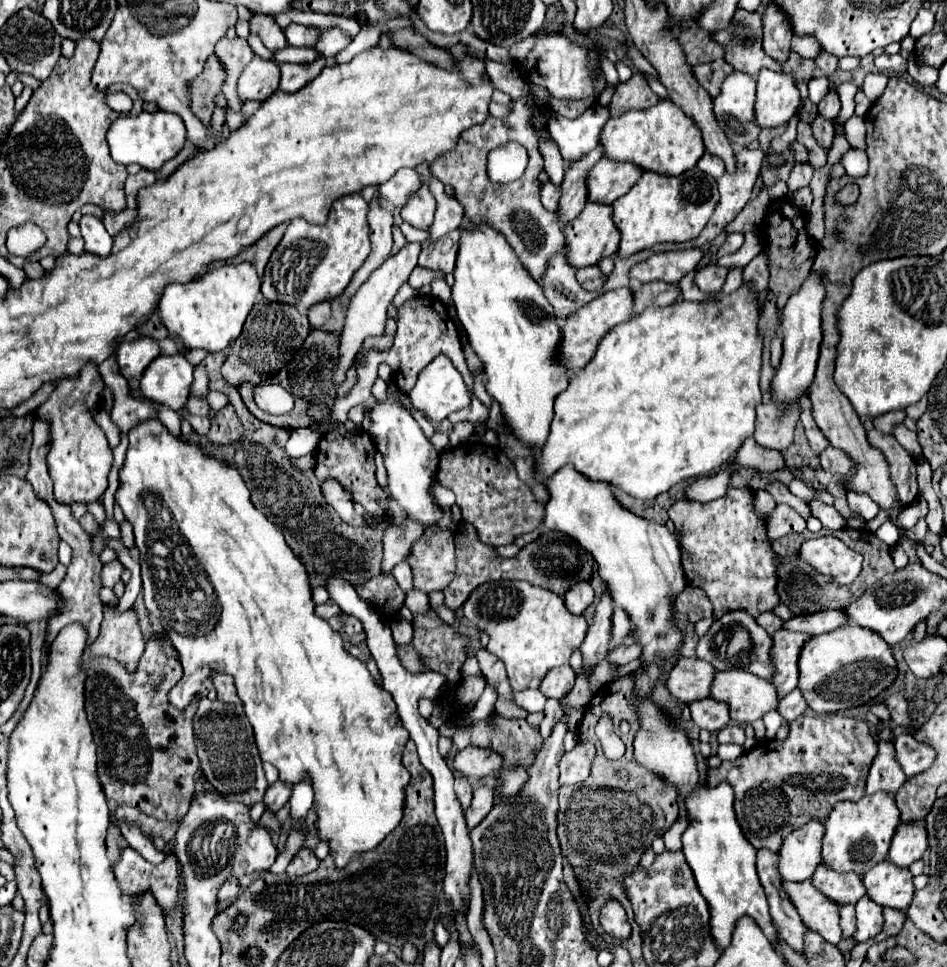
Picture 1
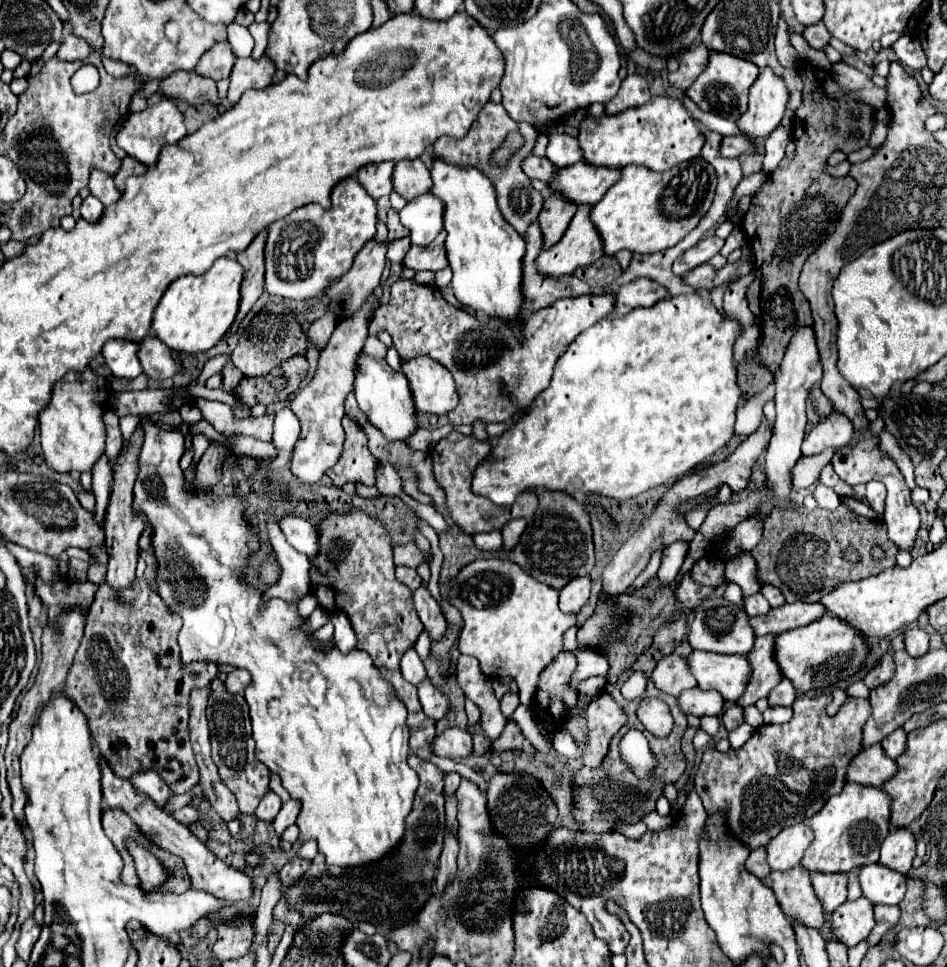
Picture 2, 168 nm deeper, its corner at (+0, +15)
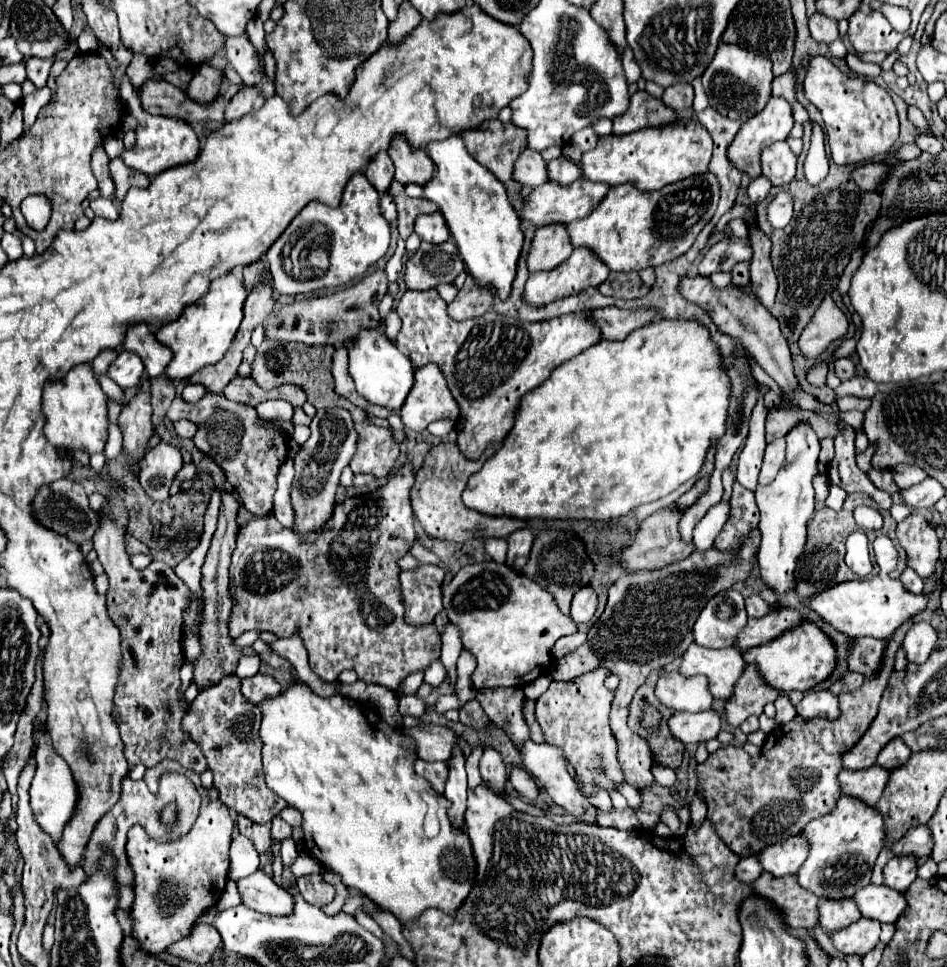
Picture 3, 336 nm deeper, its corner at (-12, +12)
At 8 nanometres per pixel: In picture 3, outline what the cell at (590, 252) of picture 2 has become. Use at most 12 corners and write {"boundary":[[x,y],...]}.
{"boundary":[[573,252],[553,272],[531,274],[527,304],[597,288],[609,268],[589,252]]}

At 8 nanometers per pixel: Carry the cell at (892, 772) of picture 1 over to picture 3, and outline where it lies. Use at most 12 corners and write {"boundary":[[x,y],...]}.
{"boundary":[[871,766],[841,770],[843,796],[875,806],[889,772]]}

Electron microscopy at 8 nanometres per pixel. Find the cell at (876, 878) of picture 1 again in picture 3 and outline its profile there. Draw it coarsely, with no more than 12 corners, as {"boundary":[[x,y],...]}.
{"boundary":[[871,884],[853,898],[863,918],[895,922],[905,896]]}

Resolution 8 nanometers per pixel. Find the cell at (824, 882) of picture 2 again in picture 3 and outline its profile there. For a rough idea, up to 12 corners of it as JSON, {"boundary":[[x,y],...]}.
{"boundary":[[819,900],[819,928],[837,932],[859,920],[853,900]]}

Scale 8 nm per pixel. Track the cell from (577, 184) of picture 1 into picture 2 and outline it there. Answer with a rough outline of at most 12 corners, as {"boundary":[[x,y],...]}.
{"boundary":[[551,193],[541,209],[543,249],[553,247],[577,211],[577,203]]}

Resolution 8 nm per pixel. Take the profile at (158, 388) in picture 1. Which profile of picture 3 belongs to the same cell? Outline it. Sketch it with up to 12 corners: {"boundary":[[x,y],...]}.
{"boundary":[[147,324],[127,328],[121,348],[143,360],[149,378],[173,358]]}

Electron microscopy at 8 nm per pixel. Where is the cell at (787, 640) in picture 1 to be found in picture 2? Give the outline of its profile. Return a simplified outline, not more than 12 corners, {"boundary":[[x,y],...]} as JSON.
{"boundary":[[777,635],[757,637],[749,663],[753,677],[737,705],[755,705],[779,685]]}

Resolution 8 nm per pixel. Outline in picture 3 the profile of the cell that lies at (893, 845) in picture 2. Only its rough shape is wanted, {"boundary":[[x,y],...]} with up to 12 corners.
{"boundary":[[891,858],[883,868],[883,884],[905,892],[917,878],[917,860]]}

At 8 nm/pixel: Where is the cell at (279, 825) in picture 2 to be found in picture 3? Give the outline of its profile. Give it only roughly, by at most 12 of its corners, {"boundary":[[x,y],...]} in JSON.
{"boundary":[[281,842],[281,862],[283,866],[291,866],[297,858],[295,842]]}

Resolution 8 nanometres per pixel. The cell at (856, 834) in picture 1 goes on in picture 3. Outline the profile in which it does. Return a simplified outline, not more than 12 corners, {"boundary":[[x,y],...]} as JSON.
{"boundary":[[841,796],[801,836],[797,882],[817,898],[871,884],[885,842],[875,808]]}

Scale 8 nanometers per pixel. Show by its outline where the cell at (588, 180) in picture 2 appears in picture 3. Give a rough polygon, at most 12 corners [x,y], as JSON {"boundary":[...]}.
{"boundary":[[545,182],[521,202],[537,228],[589,216],[609,188]]}

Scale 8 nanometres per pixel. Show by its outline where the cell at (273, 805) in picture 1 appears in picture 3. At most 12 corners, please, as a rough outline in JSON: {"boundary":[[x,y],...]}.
{"boundary":[[273,818],[271,838],[283,842],[291,838],[292,827],[281,818]]}

